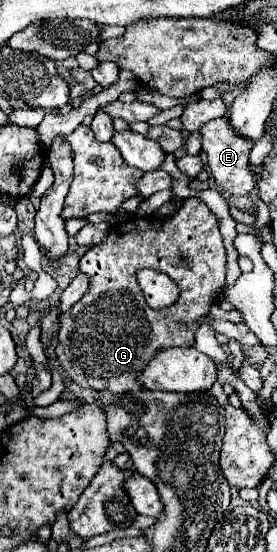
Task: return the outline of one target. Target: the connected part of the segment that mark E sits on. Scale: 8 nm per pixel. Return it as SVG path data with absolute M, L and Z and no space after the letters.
M227 118L211 120L199 132L203 134L203 150L207 152L207 170L213 174L217 188L233 196L249 194L255 186L255 176L249 170L249 152L253 142L239 138L227 124Z

